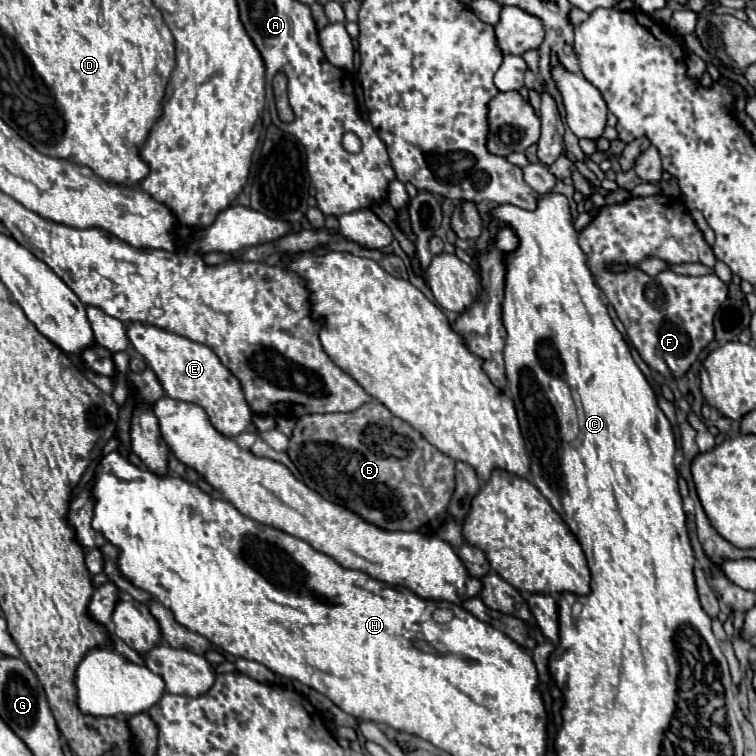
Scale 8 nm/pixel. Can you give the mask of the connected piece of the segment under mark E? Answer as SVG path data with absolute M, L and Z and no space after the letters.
M137 321L127 323L127 337L135 347L135 351L143 355L149 367L155 371L157 379L161 381L165 393L171 399L201 405L209 415L213 427L225 437L235 437L243 431L255 431L251 423L251 409L247 407L237 377L227 367L221 365L219 357L207 345L189 341L175 333L163 331L155 325L137 323Z

